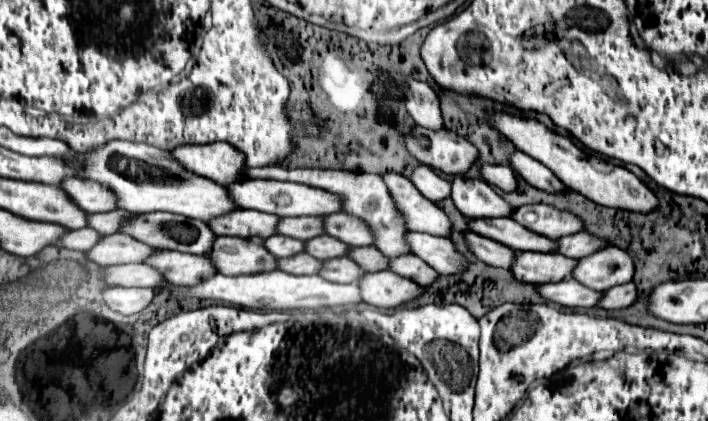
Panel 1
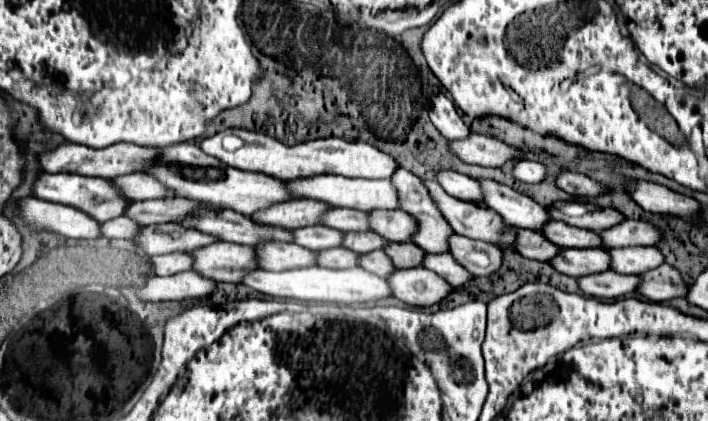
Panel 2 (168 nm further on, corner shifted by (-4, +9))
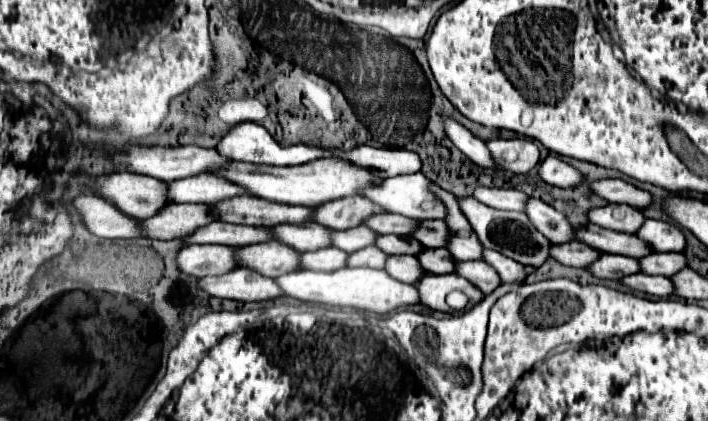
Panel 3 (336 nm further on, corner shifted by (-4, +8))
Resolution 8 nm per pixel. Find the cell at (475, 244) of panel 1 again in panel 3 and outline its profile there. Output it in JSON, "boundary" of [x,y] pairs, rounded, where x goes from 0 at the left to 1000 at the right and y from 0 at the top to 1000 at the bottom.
{"boundary":[[[811,570],[811,575],[802,575],[802,580],[791,580],[791,584],[782,584],[780,589],[780,613],[785,613],[788,622],[799,627],[799,632],[819,632],[819,637],[831,637],[839,618],[845,618],[850,599],[819,575],[819,570]]]}

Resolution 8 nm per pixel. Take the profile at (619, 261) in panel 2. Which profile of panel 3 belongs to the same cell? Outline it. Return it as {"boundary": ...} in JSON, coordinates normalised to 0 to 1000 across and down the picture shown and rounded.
{"boundary":[[[921,599],[910,613],[904,613],[907,646],[910,651],[932,651],[932,656],[952,656],[963,637],[972,632],[972,618],[966,603],[958,599]]]}

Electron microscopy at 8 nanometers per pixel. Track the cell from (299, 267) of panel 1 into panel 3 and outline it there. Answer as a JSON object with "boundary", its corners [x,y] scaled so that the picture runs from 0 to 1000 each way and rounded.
{"boundary":[[[520,584],[508,599],[494,603],[492,632],[520,632],[520,637],[542,637],[548,603],[540,599],[534,584]]]}

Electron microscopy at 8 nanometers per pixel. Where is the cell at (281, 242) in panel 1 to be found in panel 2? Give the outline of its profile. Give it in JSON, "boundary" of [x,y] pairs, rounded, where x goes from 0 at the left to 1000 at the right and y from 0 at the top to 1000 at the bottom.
{"boundary":[[[452,534],[415,544],[412,558],[415,558],[415,577],[418,582],[432,587],[438,596],[477,587],[480,572],[483,572],[483,553],[480,549],[469,549],[466,539],[452,539]]]}

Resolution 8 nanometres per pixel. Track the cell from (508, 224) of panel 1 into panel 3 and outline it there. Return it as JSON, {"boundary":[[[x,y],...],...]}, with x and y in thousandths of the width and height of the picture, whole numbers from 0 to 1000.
{"boundary":[[[836,527],[828,532],[825,546],[816,546],[816,570],[828,575],[831,584],[836,584],[847,599],[879,603],[879,608],[890,608],[890,613],[901,613],[901,618],[921,599],[921,584],[912,580],[898,556],[859,546],[845,532],[836,532]]]}

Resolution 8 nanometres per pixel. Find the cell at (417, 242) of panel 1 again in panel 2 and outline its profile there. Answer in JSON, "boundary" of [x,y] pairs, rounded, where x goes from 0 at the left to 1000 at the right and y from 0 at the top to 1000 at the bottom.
{"boundary":[[[644,553],[633,563],[633,591],[641,620],[667,653],[692,653],[709,625],[709,596],[701,582],[661,568]]]}

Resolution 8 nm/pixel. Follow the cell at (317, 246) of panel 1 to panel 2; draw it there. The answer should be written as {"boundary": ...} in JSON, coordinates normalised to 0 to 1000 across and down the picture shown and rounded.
{"boundary":[[[514,549],[514,553],[483,553],[483,587],[511,606],[520,601],[525,591],[540,591],[542,577],[548,577],[545,568],[537,568],[537,558],[525,558],[525,549]]]}

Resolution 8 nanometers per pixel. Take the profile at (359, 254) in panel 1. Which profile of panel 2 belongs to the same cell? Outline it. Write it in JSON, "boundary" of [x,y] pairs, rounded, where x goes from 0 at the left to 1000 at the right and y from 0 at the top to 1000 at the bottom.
{"boundary":[[[548,577],[542,587],[542,601],[551,610],[559,639],[596,629],[599,610],[599,596],[593,596],[593,587],[588,587],[585,577]]]}

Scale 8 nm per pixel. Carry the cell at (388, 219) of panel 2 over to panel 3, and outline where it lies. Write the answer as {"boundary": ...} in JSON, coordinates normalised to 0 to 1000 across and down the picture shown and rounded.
{"boundary":[[[599,523],[599,532],[593,532],[593,551],[585,551],[582,565],[588,565],[599,589],[627,589],[636,565],[636,546],[627,523]]]}

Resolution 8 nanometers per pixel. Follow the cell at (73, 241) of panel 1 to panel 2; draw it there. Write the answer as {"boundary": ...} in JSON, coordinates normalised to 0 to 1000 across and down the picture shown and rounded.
{"boundary":[[[164,515],[141,534],[141,558],[150,568],[186,568],[195,553],[195,534],[186,520]]]}

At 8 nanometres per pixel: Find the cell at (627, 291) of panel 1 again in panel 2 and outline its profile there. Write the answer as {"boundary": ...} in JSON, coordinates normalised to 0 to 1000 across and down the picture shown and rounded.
{"boundary":[[[941,625],[901,658],[904,658],[904,672],[895,691],[924,720],[935,720],[952,705],[966,705],[972,691],[966,667],[960,663],[960,648],[952,634],[944,634]]]}

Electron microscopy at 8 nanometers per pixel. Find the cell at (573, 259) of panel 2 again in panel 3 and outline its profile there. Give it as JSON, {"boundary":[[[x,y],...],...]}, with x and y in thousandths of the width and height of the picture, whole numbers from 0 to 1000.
{"boundary":[[[850,603],[839,627],[831,632],[831,641],[842,660],[859,660],[859,665],[879,665],[881,656],[904,646],[904,622],[890,608],[873,608],[873,603]]]}

